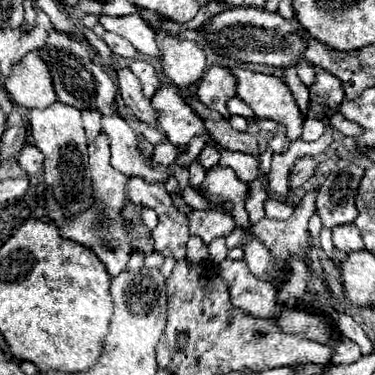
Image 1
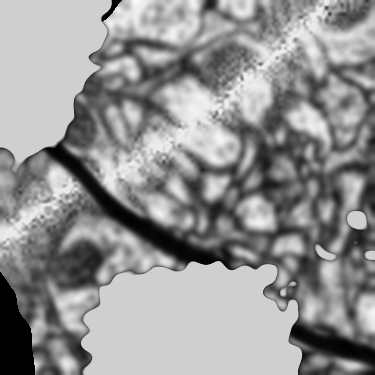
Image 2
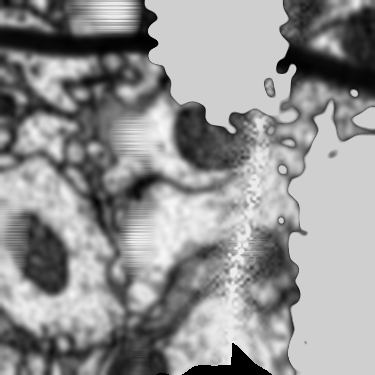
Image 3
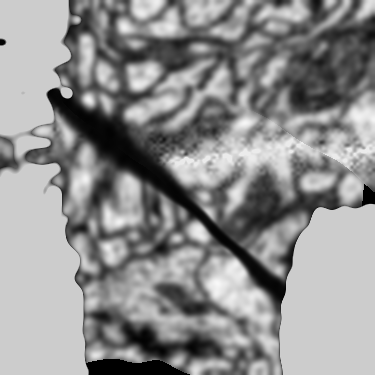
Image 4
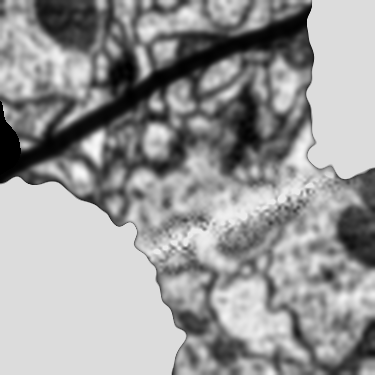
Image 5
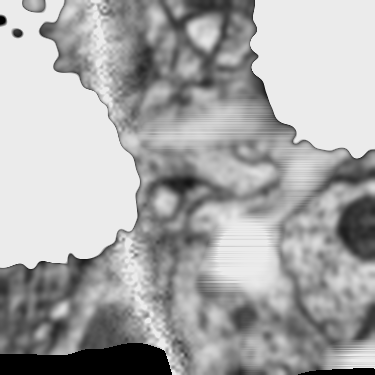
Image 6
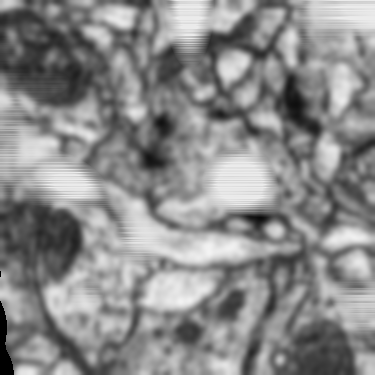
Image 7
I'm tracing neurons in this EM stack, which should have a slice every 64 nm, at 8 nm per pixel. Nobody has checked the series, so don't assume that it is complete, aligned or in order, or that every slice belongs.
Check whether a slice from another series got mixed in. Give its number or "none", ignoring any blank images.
3

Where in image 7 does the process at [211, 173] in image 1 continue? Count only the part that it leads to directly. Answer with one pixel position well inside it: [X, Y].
[264, 117]

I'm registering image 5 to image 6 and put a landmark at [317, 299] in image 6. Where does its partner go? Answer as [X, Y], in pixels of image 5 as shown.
[311, 321]

